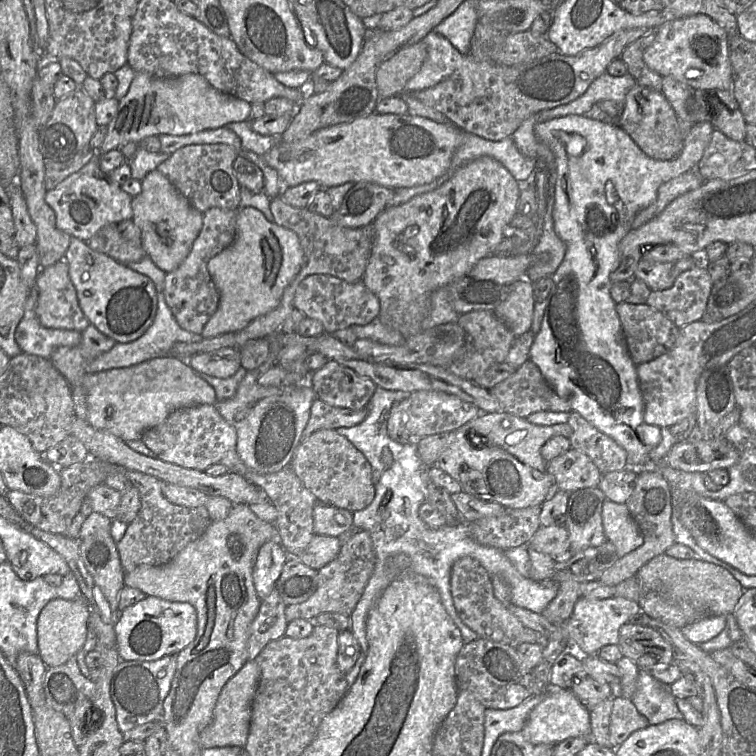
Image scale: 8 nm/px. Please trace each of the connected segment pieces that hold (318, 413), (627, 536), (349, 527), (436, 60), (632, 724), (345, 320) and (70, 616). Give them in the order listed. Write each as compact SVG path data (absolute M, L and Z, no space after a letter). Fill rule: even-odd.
M316 398L311 405L309 420L301 435L301 442L321 429L337 429L358 425L364 421L367 414L367 407L357 410L339 408L330 406Z
M605 498L602 505L602 524L606 539L616 548L619 558L640 547L643 534L625 503Z
M317 501L313 508L315 534L344 538L353 530L353 512Z
M430 32L424 39L427 46L427 58L421 69L405 85L405 92L415 92L434 87L447 79L463 63L465 55L460 53L444 36Z
M613 698L609 736L612 748L616 749L633 732L649 726L645 716L639 713L630 699Z
M312 274L305 277L296 289L293 306L305 317L321 322L324 333L328 335L352 325L368 324L378 316L380 310L378 298L361 280L349 283L327 274Z
M86 598L51 600L41 610L37 620L38 654L47 668L60 666L75 656L83 647L87 637L90 608Z

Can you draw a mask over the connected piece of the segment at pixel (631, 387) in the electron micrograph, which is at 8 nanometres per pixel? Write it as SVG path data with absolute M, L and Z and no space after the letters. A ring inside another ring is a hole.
M567 115L567 116L564 116L564 117L559 117L559 118L554 118L554 119L548 120L548 121L539 122L534 127L534 133L535 133L535 136L537 137L537 139L541 143L543 143L545 146L547 146L550 149L550 151L552 152L552 154L553 154L554 167L555 167L555 172L556 172L556 182L555 182L555 189L554 189L554 205L553 205L553 209L552 209L552 218L553 218L553 224L554 224L554 232L564 242L565 247L566 247L566 251L565 251L563 261L561 262L561 264L559 265L557 270L551 276L553 286L551 288L551 291L550 291L549 295L544 300L545 309L544 309L544 314L543 314L543 318L542 318L542 322L541 322L541 327L540 327L539 331L535 334L533 343L532 343L531 347L530 347L529 360L532 361L539 368L541 374L543 375L543 377L545 378L547 383L553 388L553 390L557 393L557 395L559 397L564 399L570 405L571 410L579 413L589 423L591 423L595 428L597 428L602 433L608 435L617 444L619 444L627 453L628 467L637 469L639 471L657 471L656 470L657 467L658 467L657 464L658 463L664 463L664 462L653 462L650 459L650 450L651 450L651 448L644 445L640 441L640 439L638 438L638 434L639 434L639 431L637 430L638 426L641 425L641 424L644 424L644 420L643 420L643 413L644 413L643 398L642 398L642 394L641 394L641 391L640 391L640 388L639 388L637 372L636 372L636 365L631 360L631 357L630 357L630 355L628 353L628 350L627 350L627 347L626 347L626 344L625 344L625 340L624 340L624 336L623 336L623 332L622 332L622 327L621 327L621 322L620 322L619 316L618 316L617 311L616 311L616 305L617 304L613 301L613 299L611 298L611 295L610 295L610 287L612 285L612 282L610 281L609 276L610 276L611 272L614 271L617 268L617 266L619 265L619 261L620 261L619 243L625 237L625 235L632 229L631 225L632 225L632 222L633 222L635 216L641 210L647 208L648 206L650 206L655 201L655 199L657 197L659 187L662 184L664 184L665 182L667 182L667 181L669 181L669 180L671 180L673 178L676 178L676 177L678 177L678 176L680 176L680 175L682 175L682 174L684 174L686 172L695 170L697 164L699 163L699 161L701 160L701 158L703 156L704 150L706 149L706 147L708 146L708 144L709 144L710 140L711 140L711 136L712 136L713 131L714 131L714 127L713 127L711 122L703 122L703 123L693 125L691 128L689 128L689 130L687 130L687 134L686 134L686 136L684 138L684 141L683 141L683 148L682 148L680 154L678 155L678 157L676 157L675 159L669 160L669 161L663 161L663 160L656 160L656 159L653 159L653 158L650 158L649 156L647 156L637 146L637 144L632 140L632 138L621 127L619 127L619 125L617 123L609 123L608 124L608 123L604 123L604 122L601 122L601 121L598 121L598 120L590 119L590 118L586 117L585 115Z

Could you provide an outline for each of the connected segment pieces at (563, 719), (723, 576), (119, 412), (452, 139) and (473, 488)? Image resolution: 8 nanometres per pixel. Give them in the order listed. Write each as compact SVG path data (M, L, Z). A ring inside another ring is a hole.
M551 689L530 712L522 729L533 744L555 745L571 737L590 738L590 710L587 709L571 689Z
M660 554L636 573L641 597L638 604L648 616L682 629L706 617L727 616L734 613L744 589L725 568L698 558L676 559Z
M176 357L154 358L130 367L86 373L84 387L88 422L123 441L141 439L145 430L162 423L179 408L217 402L214 388Z
M373 113L351 122L320 129L294 142L278 141L264 155L265 161L277 171L285 187L316 181L323 188L346 182L372 182L393 189L428 184L444 175L450 168L452 157L463 142L465 131L453 124L438 123L432 119L410 114Z
M503 411L480 413L449 433L448 443L435 466L455 479L462 492L480 500L511 509L541 505L557 490L553 477L547 472L541 448L554 436L569 438L571 434L567 422L540 426Z

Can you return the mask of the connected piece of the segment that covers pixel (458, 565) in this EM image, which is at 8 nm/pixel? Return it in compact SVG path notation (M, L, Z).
M462 557L454 562L451 569L450 588L455 608L461 620L475 631L479 638L514 645L515 639L521 633L524 626L495 597L491 577L477 560L471 557Z

